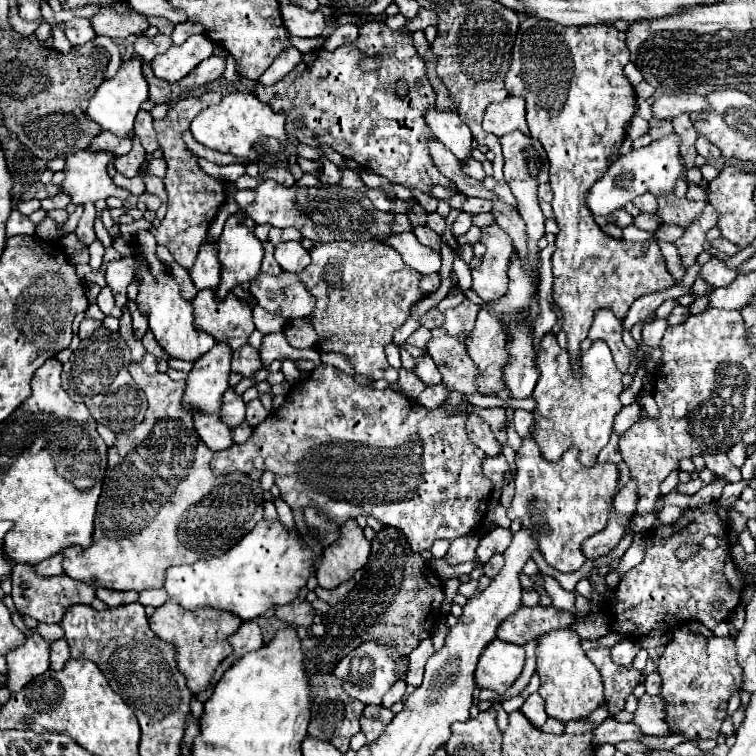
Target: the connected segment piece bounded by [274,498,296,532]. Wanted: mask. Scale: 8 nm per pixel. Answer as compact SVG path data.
M278 498L276 502L276 510L278 510L278 520L286 526L286 530L290 530L290 532L294 532L296 530L296 524L294 524L294 516L292 516L292 510Z

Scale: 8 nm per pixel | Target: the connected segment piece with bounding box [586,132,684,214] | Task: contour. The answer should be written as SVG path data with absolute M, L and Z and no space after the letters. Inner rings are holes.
M676 132L666 134L644 148L634 148L630 154L620 156L606 174L590 188L586 196L586 204L594 214L610 214L616 208L622 208L626 202L634 200L640 194L654 194L656 198L664 196L666 200L674 196L674 184L682 178L684 164L680 158L680 136Z

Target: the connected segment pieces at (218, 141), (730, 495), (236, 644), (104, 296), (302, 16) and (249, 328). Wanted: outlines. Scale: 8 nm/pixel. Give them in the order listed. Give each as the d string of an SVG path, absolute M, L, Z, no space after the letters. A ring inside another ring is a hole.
M230 92L220 100L220 104L206 108L202 114L198 114L192 120L192 136L218 152L228 152L238 158L246 158L250 162L266 162L266 164L276 164L282 162L286 164L292 154L296 154L298 140L290 138L284 132L284 114L272 112L272 108L264 102L260 102L254 94L250 92Z
M742 479L737 483L726 484L722 496L718 499L718 504L724 508L732 508L734 502L739 498L742 491L749 486L749 480Z
M242 622L238 632L234 632L228 642L230 642L234 654L238 658L242 658L244 654L258 650L262 646L262 632L256 622Z
M108 286L102 288L102 292L100 292L98 298L96 298L96 304L100 306L100 310L102 310L106 316L116 316L116 318L122 316L122 310L114 304L114 294L110 292Z
M294 4L282 6L282 20L286 24L286 30L292 36L300 38L316 38L324 34L324 16L320 10L308 12L304 8L298 8Z
M206 288L196 294L192 304L196 328L214 336L216 342L228 342L232 350L244 346L254 332L252 308L232 292L224 300L218 300L216 292Z

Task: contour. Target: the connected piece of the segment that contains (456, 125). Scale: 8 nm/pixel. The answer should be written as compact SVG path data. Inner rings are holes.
M428 108L424 116L426 124L430 126L432 134L458 156L458 160L470 158L472 150L472 132L470 128L458 118L456 112L452 110L438 110L438 108Z

